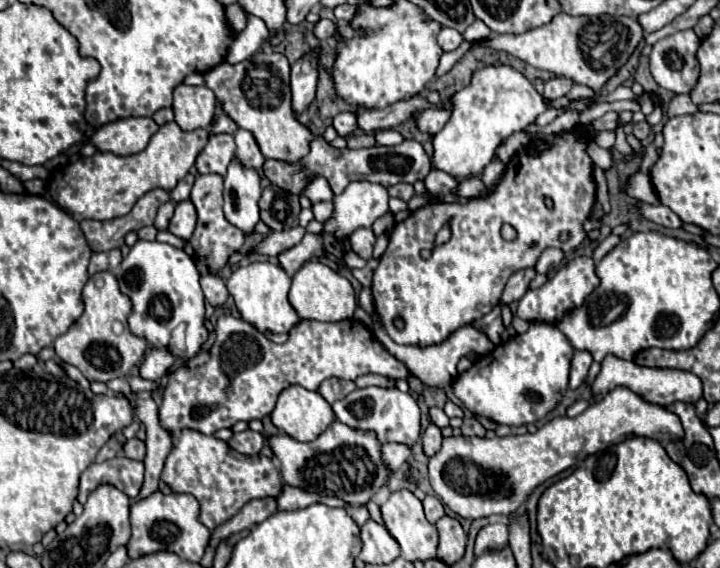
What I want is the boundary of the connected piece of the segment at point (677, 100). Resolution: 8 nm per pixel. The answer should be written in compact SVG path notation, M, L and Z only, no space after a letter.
M675 95L669 103L667 115L675 117L675 115L683 115L683 113L695 113L697 109L687 109L687 95Z

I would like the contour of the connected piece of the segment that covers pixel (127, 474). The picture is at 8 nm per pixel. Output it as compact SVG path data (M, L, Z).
M115 457L103 463L91 463L81 475L77 497L79 503L85 503L89 493L103 483L111 483L119 487L119 491L123 491L129 499L135 499L143 485L143 463L127 457Z

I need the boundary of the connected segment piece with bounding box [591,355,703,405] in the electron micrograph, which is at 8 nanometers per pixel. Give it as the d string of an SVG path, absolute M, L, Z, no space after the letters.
M607 355L601 361L601 371L591 385L595 401L599 401L603 395L607 395L617 385L625 385L631 391L635 391L637 395L641 395L643 399L647 399L651 403L659 403L659 405L671 405L675 401L683 401L683 403L693 405L693 403L697 403L697 399L703 397L701 381L695 375L691 375L689 371L663 371L659 367L639 367L633 361L625 361L615 355Z

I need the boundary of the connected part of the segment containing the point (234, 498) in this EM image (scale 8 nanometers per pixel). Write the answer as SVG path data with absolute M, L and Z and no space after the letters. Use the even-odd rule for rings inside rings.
M189 429L181 433L179 441L167 455L161 481L165 481L173 493L191 493L199 501L199 521L207 529L215 529L217 525L237 515L251 499L277 497L283 487L281 475L269 457L241 455L225 441Z

